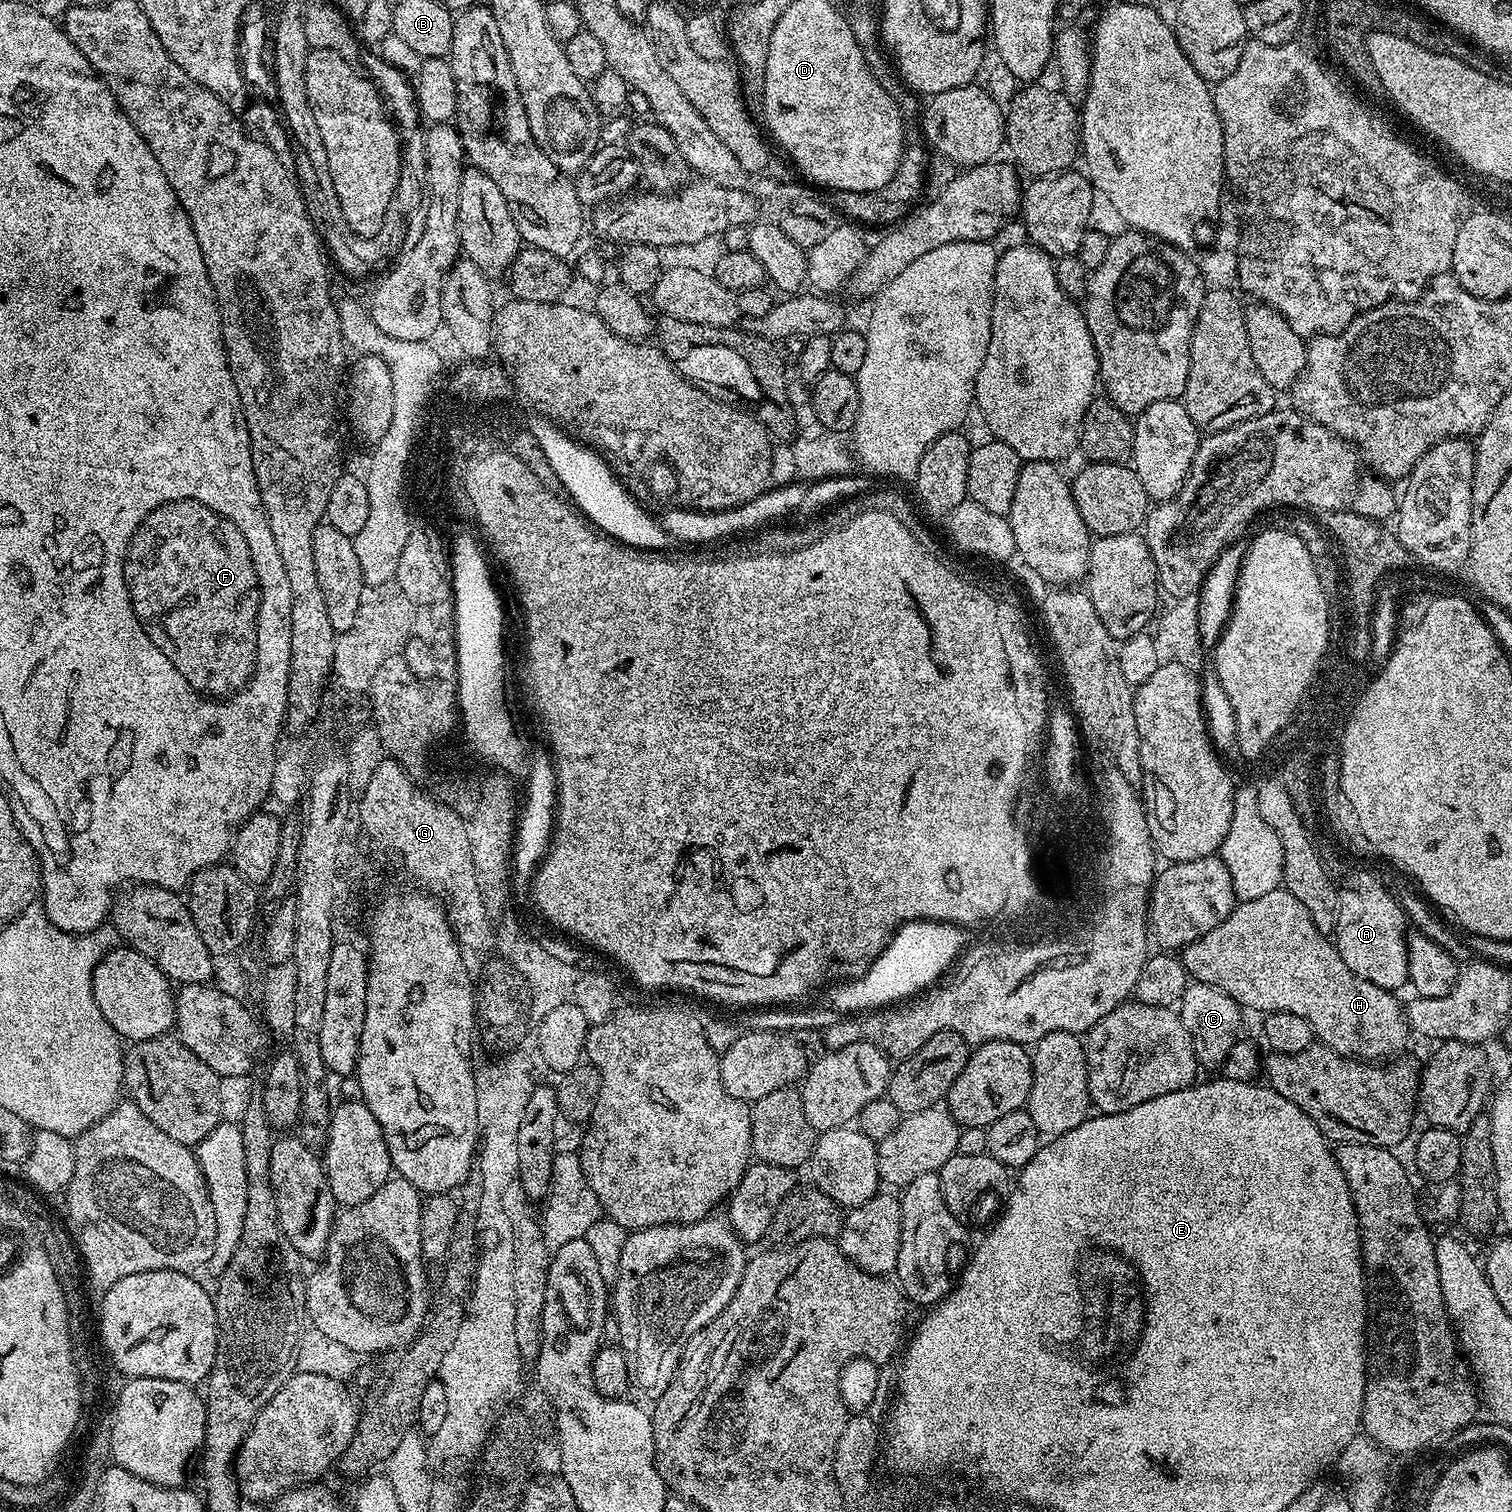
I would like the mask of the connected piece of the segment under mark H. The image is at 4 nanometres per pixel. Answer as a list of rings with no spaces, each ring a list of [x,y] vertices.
[[[1282,886],[1270,890],[1270,894],[1266,894],[1262,898],[1239,901],[1234,911],[1222,923],[1214,926],[1214,930],[1210,930],[1205,936],[1198,938],[1193,944],[1188,944],[1182,949],[1182,959],[1184,961],[1184,969],[1195,983],[1209,984],[1226,994],[1230,994],[1230,998],[1234,998],[1234,1002],[1244,1010],[1253,1008],[1254,1011],[1260,1012],[1259,1014],[1270,1012],[1298,1014],[1298,1018],[1306,1018],[1306,1022],[1310,1022],[1313,1037],[1323,1047],[1332,1048],[1343,1056],[1351,1056],[1354,1060],[1365,1062],[1384,1062],[1389,1058],[1399,1057],[1403,1053],[1400,1051],[1408,1044],[1410,1029],[1408,1021],[1404,1018],[1404,1008],[1402,1004],[1396,1001],[1396,998],[1398,998],[1397,993],[1388,992],[1382,986],[1374,986],[1374,982],[1366,982],[1366,978],[1358,978],[1358,974],[1354,974],[1354,970],[1350,970],[1350,966],[1346,966],[1346,962],[1342,962],[1342,954],[1338,954],[1335,943],[1329,937],[1323,936],[1318,930],[1318,926],[1314,926],[1314,918],[1310,918],[1309,912],[1306,911],[1306,906],[1302,906],[1302,902],[1298,902],[1298,898],[1294,898],[1294,894],[1290,894]]]

